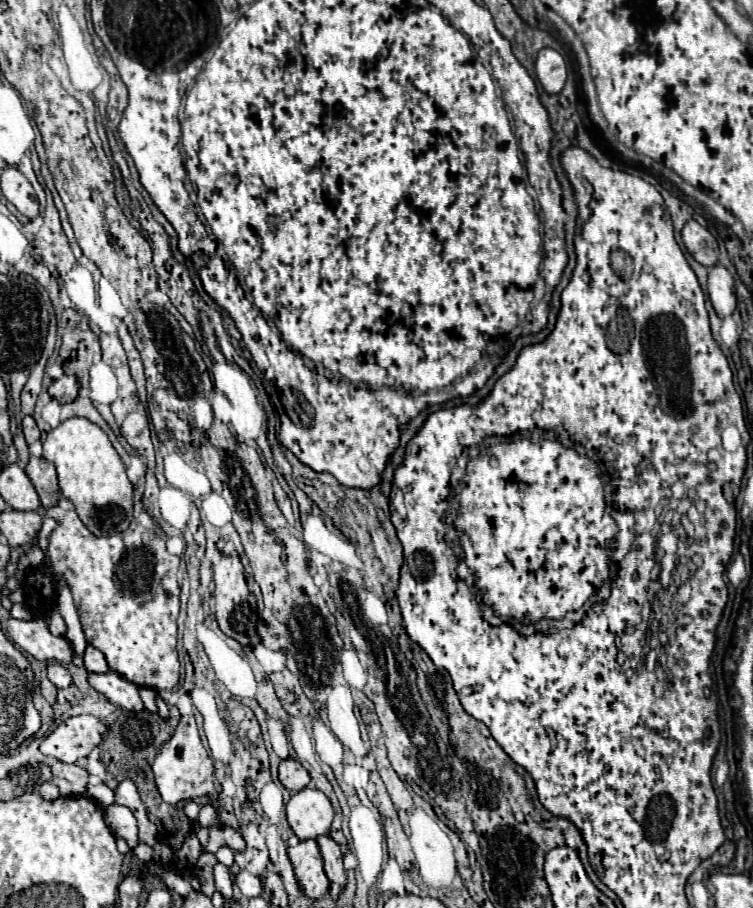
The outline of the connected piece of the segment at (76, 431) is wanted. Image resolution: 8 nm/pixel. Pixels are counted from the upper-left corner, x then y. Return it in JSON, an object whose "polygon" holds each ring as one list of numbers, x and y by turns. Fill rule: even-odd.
{"polygon":[[72,417,52,429,46,437,44,457,56,465,60,493,68,497,82,523,96,537,122,533,132,521,134,487,126,477,126,469,106,433,84,417]]}

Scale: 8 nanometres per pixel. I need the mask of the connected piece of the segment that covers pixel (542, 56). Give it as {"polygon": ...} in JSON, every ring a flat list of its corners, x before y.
{"polygon":[[542,49,536,59,536,77,548,95,562,91,566,83,566,65,558,51]]}

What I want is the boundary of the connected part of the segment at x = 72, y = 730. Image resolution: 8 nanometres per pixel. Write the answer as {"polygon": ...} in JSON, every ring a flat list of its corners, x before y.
{"polygon":[[92,715,70,717,42,739,40,753,62,763,76,763,102,741,102,731,104,725]]}

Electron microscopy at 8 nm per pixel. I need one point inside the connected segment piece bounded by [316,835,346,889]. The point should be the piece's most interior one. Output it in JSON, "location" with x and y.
{"location":[330,851]}

